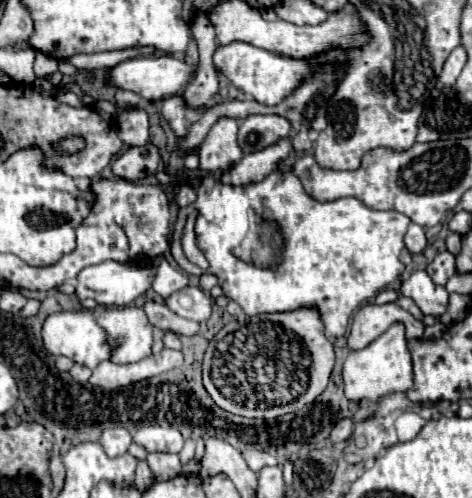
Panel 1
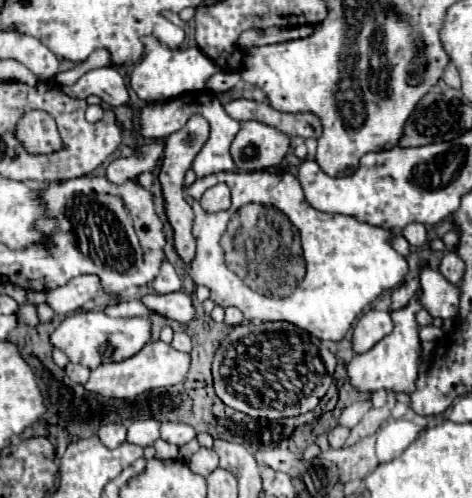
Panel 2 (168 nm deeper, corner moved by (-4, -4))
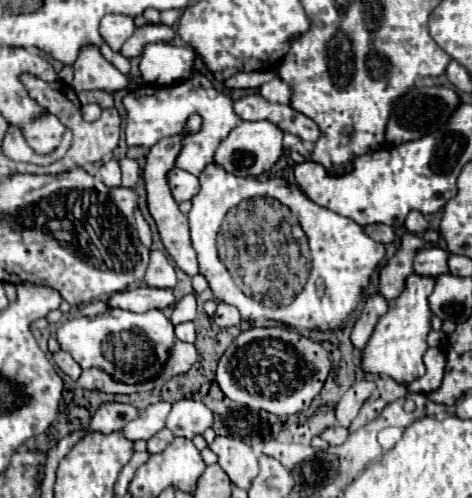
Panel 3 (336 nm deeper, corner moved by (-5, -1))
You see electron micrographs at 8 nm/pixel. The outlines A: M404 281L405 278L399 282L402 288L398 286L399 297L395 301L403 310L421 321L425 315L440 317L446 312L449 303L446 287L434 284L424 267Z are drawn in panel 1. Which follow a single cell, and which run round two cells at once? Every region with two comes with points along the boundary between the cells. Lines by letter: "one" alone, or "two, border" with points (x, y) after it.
A: two, border (399, 294), (409, 297), (424, 315)

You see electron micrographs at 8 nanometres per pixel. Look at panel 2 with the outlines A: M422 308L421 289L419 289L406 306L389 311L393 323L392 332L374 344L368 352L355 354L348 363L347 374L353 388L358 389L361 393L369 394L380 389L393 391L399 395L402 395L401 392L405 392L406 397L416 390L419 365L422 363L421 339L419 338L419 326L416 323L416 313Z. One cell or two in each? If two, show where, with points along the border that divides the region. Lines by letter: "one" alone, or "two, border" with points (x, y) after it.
A: one

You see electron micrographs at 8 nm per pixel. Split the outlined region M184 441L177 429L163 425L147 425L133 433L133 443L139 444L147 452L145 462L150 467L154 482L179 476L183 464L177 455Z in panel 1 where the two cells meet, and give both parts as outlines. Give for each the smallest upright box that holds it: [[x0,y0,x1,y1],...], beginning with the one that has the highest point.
[[133,425,185,454],[145,453,183,482]]

